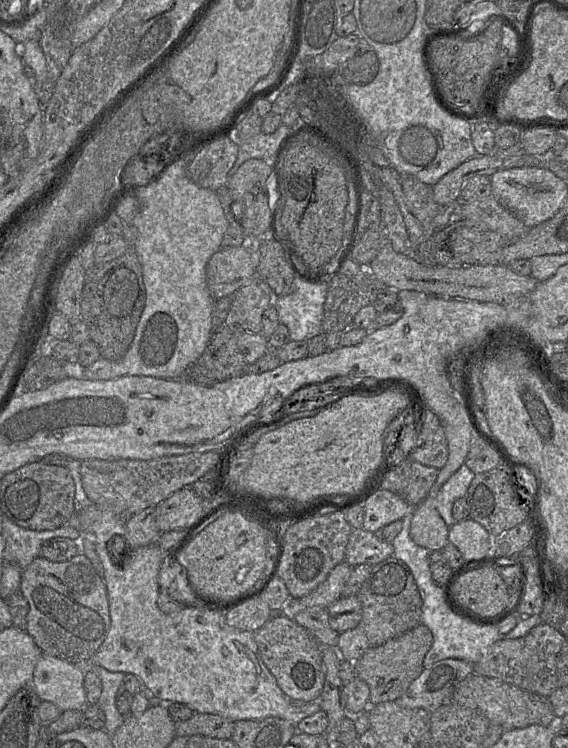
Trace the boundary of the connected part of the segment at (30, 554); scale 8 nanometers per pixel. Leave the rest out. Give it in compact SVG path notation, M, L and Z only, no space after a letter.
M2 513L2 533L4 538L3 561L15 564L22 570L38 557L42 544L56 537L80 537L80 532L71 525L64 525L55 530L34 531L20 527Z

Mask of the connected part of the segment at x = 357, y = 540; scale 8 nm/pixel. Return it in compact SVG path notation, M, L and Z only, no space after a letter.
M363 528L352 529L345 550L345 561L352 567L360 564L375 565L393 555L391 542L379 540L374 532Z

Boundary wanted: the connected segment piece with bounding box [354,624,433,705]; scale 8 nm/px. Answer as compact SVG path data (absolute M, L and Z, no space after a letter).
M419 624L402 635L390 639L381 646L371 646L357 661L354 661L356 676L365 681L369 686L370 705L377 705L387 701L396 702L423 671L424 658L432 644L433 634L431 630L424 624Z

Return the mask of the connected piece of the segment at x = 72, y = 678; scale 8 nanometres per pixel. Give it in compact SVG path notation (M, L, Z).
M42 654L33 672L31 687L40 700L51 702L62 711L82 710L87 705L84 674L83 668L75 664L50 655Z

